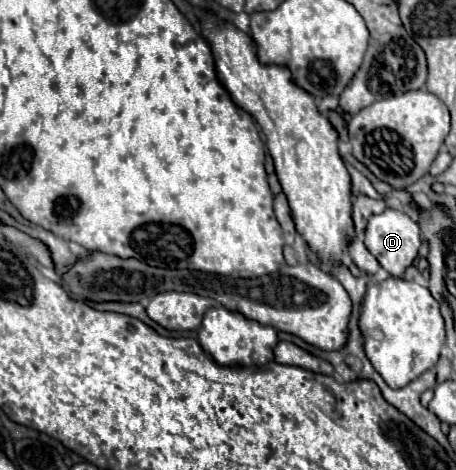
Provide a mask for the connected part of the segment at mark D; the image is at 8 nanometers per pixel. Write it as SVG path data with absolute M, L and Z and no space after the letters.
M386 209L380 215L372 215L372 219L368 221L366 227L366 235L364 235L364 243L368 247L368 251L372 251L372 255L378 259L378 263L394 277L404 277L404 271L414 263L414 259L418 257L418 249L422 245L422 235L420 235L420 227L418 221L414 221L410 215L406 215L404 211L396 211L396 209Z

